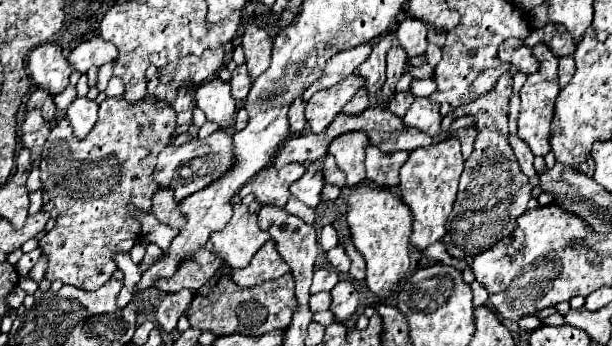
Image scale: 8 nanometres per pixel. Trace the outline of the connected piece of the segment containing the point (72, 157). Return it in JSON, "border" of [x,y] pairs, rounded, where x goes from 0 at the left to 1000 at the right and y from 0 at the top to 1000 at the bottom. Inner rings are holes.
{"border":[[[243,194],[239,223],[240,272],[230,292],[208,298],[204,286],[194,292],[194,280],[175,280],[162,303],[162,344],[136,408],[119,408],[116,361],[109,344],[100,344],[83,373],[74,408],[70,448],[67,448],[67,523],[93,616],[90,656],[77,668],[74,685],[64,697],[64,720],[70,743],[77,743],[74,806],[80,812],[100,806],[106,824],[123,824],[129,835],[158,835],[191,777],[188,737],[211,731],[214,714],[230,685],[227,645],[221,633],[208,633],[204,598],[221,592],[230,610],[243,610],[247,564],[257,552],[257,535],[250,529],[247,500],[250,500],[260,436],[279,413],[279,390],[286,367],[283,315],[263,298],[263,289],[252,292],[248,280],[261,237],[258,199]]]}

